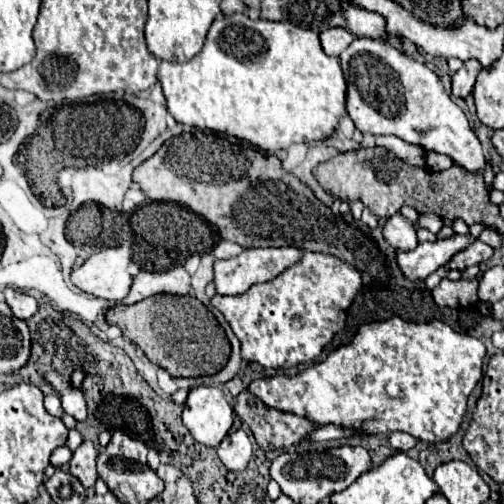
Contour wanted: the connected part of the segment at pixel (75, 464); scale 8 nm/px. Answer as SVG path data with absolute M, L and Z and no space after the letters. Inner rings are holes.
M83 442L75 452L73 458L69 460L69 472L79 478L79 482L89 488L95 484L97 476L97 448L93 442Z

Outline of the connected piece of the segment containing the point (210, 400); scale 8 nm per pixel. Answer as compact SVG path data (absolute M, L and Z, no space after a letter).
M199 386L189 392L181 420L199 444L217 448L233 426L233 410L219 386Z

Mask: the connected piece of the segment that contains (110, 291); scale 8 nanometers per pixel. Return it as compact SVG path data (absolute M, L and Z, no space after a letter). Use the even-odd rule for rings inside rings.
M103 248L91 254L79 268L71 272L71 282L97 298L119 302L127 296L133 276L127 272L131 264L131 248Z

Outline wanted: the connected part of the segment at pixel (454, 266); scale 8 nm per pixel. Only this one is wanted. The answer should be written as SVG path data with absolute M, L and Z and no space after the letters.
M477 238L477 240L475 240L473 244L469 244L465 250L457 252L457 254L445 264L445 268L447 268L447 270L465 270L465 268L469 268L469 266L473 266L473 264L481 264L481 262L489 260L491 256L493 256L493 248L487 246L487 244L483 244L483 242Z

